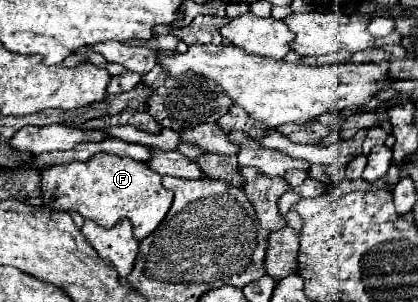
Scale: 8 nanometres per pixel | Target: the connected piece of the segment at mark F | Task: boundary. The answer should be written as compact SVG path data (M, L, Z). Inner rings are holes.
M95 154L87 162L71 162L51 168L43 182L43 200L55 210L77 210L83 218L111 228L119 218L129 218L135 240L147 238L171 208L173 192L163 188L161 174L153 172L145 162L121 158L115 154ZM49 180L49 182L47 182Z

